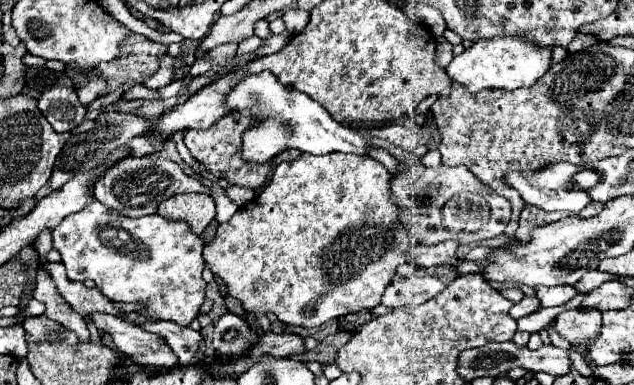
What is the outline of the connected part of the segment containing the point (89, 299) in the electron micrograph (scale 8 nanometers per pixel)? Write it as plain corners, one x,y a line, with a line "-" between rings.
43,263
41,269
53,279
57,291
61,293
61,297
81,315
89,315
89,313
111,313
111,315
119,315
121,311
113,307
113,303
99,291
99,289
87,289
81,281
71,281
65,275
65,267
63,263

